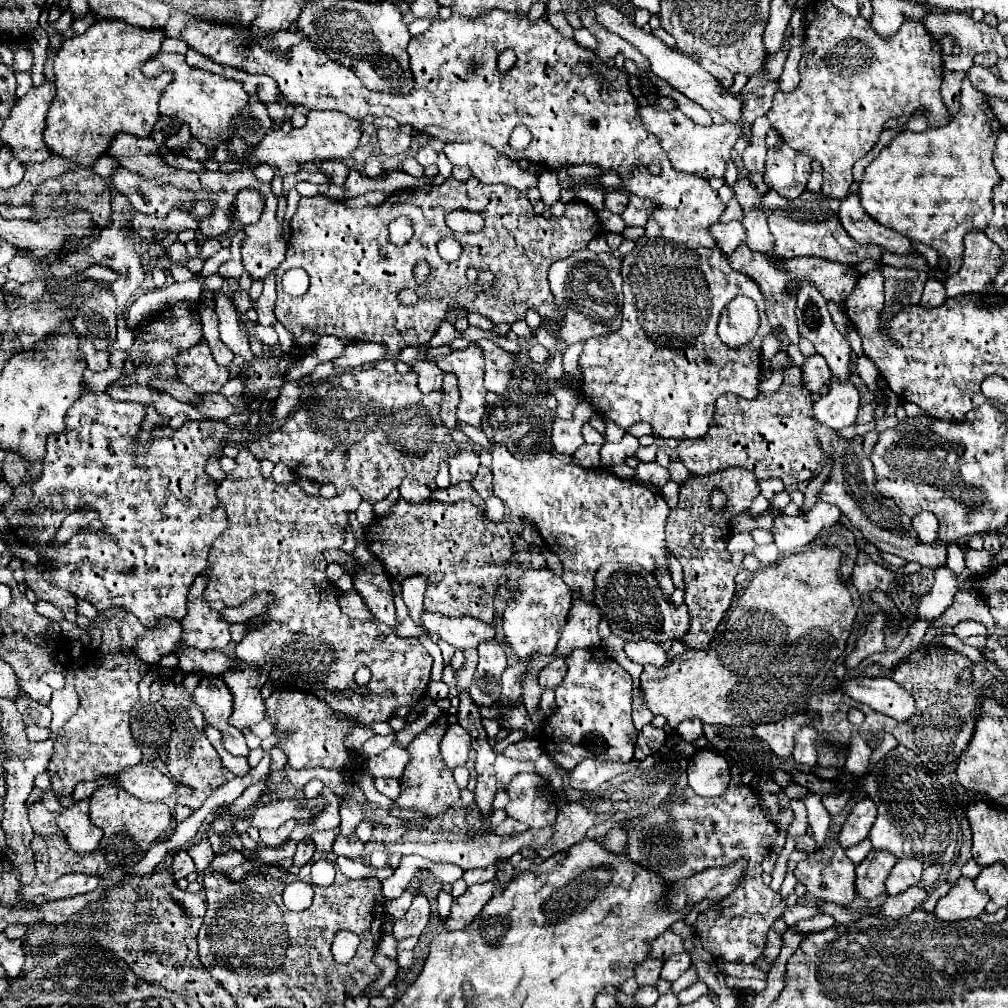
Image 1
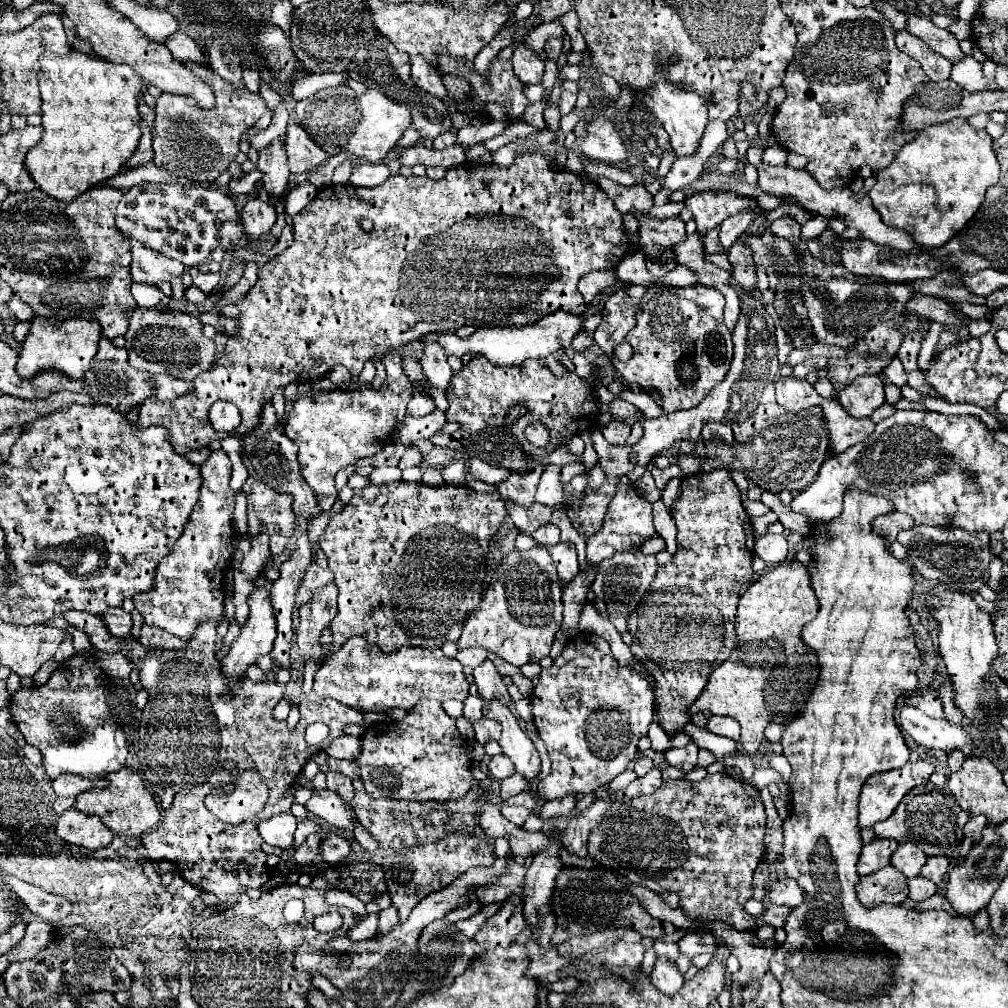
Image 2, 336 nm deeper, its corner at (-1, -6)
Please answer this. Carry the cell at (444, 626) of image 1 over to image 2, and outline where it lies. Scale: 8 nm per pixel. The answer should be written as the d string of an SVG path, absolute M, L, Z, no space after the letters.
M484 660L474 670L474 684L478 686L478 692L480 692L480 696L484 696L484 700L500 698L506 704L510 702L510 694L506 692L506 684L490 660Z

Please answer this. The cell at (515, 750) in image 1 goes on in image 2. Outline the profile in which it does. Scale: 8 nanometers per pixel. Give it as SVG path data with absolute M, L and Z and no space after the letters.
M482 718L474 724L476 740L480 744L486 744L488 740L500 740L500 730L502 730L502 726L496 720L488 720L488 718Z

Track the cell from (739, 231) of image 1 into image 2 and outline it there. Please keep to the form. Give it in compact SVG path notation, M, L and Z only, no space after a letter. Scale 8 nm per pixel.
M634 212L640 222L640 244L644 248L646 258L658 256L664 248L672 244L680 244L686 238L684 222L678 218L666 218L666 220L654 220L640 216L640 212Z

